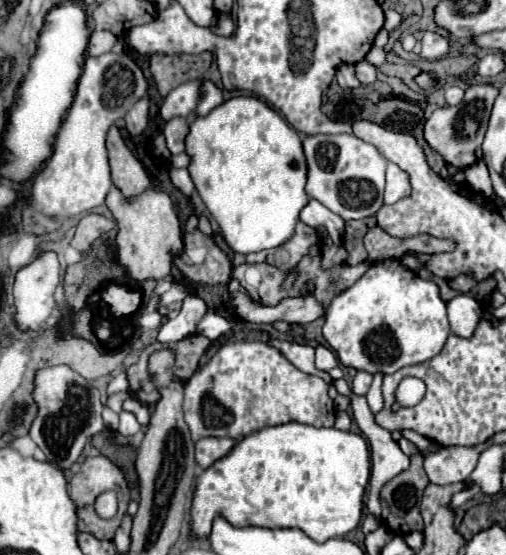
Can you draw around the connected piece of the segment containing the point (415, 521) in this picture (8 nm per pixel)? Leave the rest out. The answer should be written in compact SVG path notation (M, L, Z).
M413 454L411 466L389 480L381 490L381 520L393 534L409 534L413 530L423 530L423 518L419 512L421 496L429 484L423 470L423 456Z

